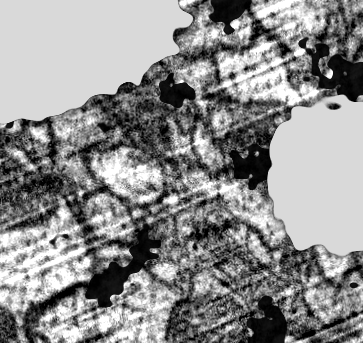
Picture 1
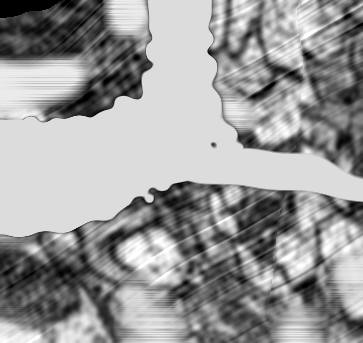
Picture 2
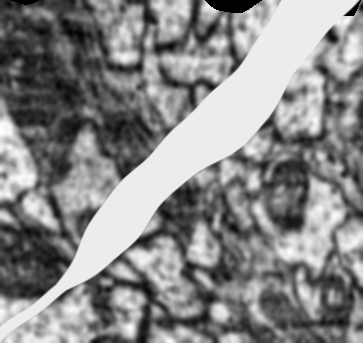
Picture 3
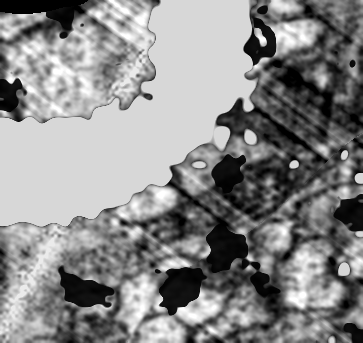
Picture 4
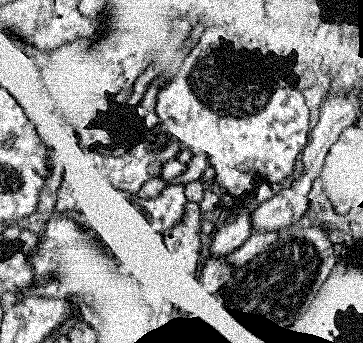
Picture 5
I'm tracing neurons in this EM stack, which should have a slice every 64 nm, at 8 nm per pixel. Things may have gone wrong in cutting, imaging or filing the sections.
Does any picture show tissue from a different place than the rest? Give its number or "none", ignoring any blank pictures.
5

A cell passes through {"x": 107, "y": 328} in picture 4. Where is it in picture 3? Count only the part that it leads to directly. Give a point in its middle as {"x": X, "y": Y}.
{"x": 332, "y": 297}

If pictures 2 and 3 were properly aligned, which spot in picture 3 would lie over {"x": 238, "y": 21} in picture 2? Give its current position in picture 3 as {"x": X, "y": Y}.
{"x": 208, "y": 18}

